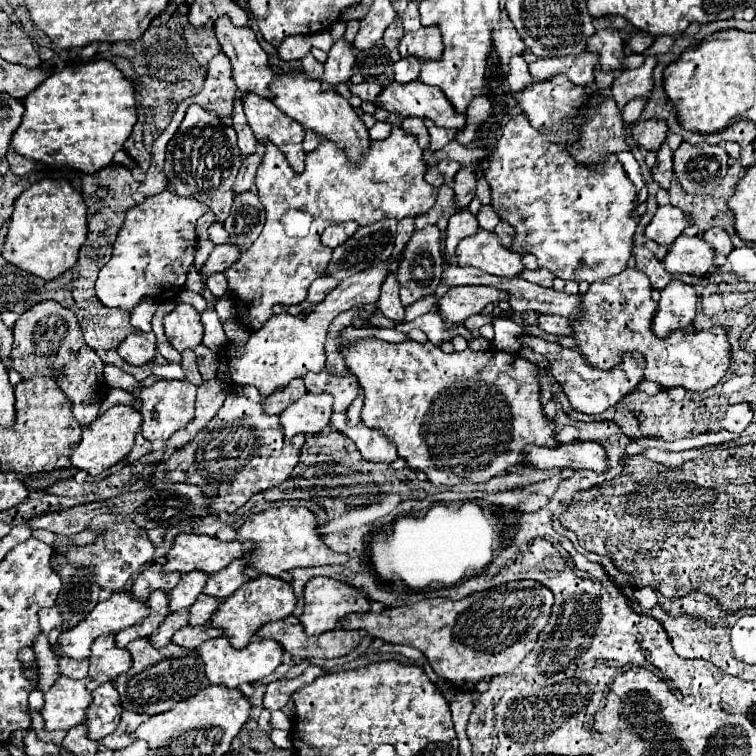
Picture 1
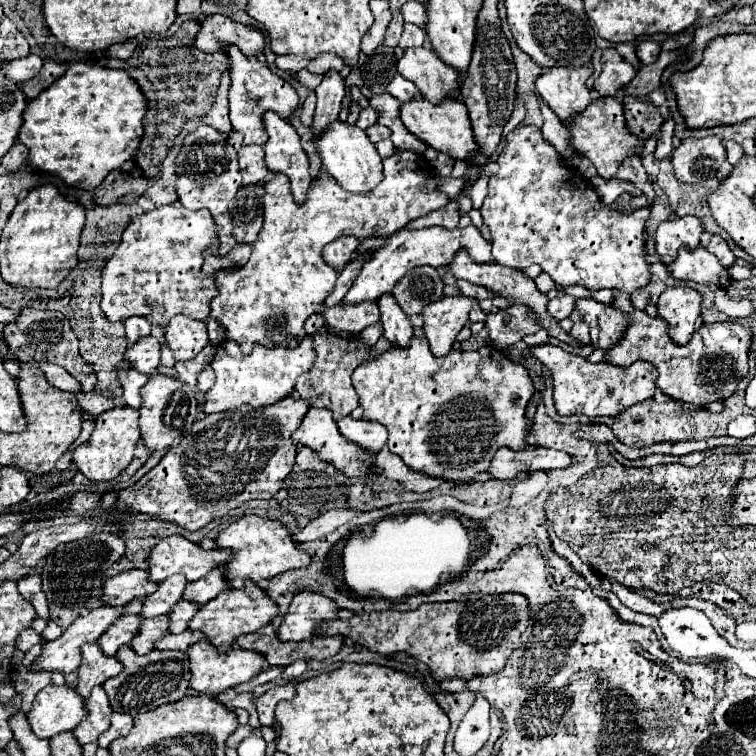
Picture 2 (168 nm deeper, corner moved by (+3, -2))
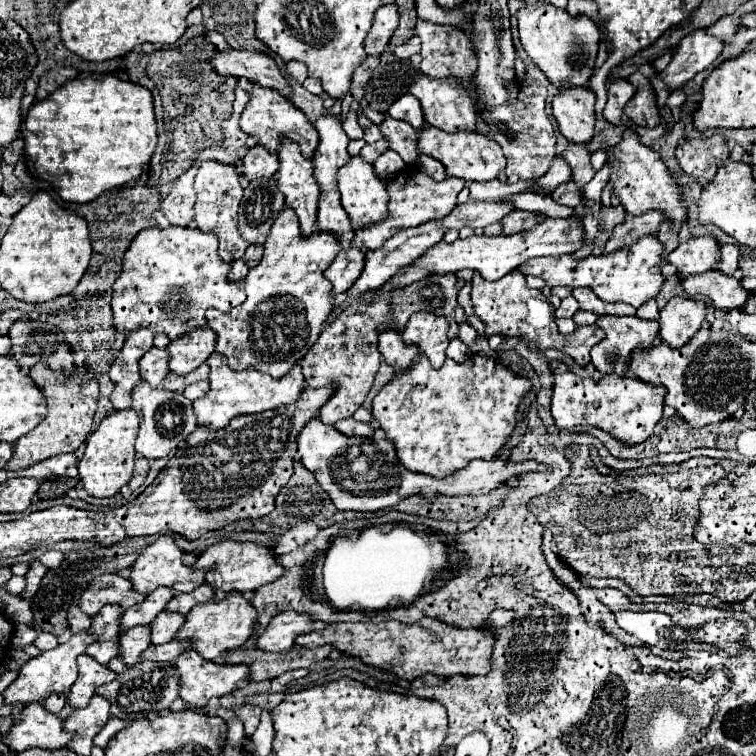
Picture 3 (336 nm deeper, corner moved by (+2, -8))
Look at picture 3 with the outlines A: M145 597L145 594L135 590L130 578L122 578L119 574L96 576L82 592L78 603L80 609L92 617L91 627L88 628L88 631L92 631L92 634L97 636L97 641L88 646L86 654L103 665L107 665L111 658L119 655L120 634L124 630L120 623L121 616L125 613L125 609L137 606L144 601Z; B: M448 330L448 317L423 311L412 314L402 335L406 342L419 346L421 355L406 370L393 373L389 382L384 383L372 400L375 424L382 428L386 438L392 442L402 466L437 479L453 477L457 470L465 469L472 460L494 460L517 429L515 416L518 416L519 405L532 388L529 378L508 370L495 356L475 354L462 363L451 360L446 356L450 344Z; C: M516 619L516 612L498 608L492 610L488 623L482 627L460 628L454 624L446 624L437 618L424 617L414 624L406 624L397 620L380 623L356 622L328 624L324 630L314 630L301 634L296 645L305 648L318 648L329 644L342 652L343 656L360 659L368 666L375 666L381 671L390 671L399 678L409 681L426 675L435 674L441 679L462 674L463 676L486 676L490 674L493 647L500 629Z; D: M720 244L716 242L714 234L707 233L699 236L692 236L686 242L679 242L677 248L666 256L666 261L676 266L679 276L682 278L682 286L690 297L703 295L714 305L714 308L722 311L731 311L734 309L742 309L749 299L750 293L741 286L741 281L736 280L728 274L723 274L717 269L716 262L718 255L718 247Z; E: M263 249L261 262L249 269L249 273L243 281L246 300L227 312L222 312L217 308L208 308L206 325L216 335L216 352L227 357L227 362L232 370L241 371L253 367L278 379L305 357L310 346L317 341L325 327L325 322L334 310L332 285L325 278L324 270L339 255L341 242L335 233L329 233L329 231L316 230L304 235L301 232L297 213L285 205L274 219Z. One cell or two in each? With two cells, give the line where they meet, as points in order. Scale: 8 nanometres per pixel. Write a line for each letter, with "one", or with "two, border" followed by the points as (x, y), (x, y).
A: two, border (124, 609), (118, 603), (108, 603), (91, 616)
B: two, border (421, 354), (436, 368), (447, 357)
C: one
D: two, border (716, 269), (710, 268), (701, 273), (695, 273), (682, 278)
E: one

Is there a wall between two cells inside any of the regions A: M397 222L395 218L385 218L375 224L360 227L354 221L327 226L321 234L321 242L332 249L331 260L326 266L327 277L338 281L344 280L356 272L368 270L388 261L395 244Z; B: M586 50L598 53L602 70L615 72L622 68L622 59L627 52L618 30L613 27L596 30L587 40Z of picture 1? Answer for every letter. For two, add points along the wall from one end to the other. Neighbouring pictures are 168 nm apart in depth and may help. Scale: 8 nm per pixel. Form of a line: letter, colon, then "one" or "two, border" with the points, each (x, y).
A: two, border (359, 227), (341, 244), (332, 249)
B: one

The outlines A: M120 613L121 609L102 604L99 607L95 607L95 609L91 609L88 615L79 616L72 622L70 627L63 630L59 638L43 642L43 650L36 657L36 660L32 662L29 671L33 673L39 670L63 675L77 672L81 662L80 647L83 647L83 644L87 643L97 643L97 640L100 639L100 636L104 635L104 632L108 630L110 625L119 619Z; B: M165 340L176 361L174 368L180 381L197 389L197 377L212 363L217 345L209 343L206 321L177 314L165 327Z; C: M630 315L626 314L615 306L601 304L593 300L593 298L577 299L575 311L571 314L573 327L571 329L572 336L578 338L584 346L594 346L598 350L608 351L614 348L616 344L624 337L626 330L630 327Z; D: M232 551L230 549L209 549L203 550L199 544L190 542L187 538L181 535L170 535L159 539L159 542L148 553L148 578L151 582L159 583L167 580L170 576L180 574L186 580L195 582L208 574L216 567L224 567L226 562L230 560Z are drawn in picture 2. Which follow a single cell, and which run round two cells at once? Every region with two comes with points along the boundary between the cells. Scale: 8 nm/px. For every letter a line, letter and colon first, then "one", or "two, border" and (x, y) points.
A: one
B: two, border (208, 342), (191, 359), (177, 361)
C: two, border (575, 311), (583, 317), (588, 326), (588, 337), (591, 344)
D: one

